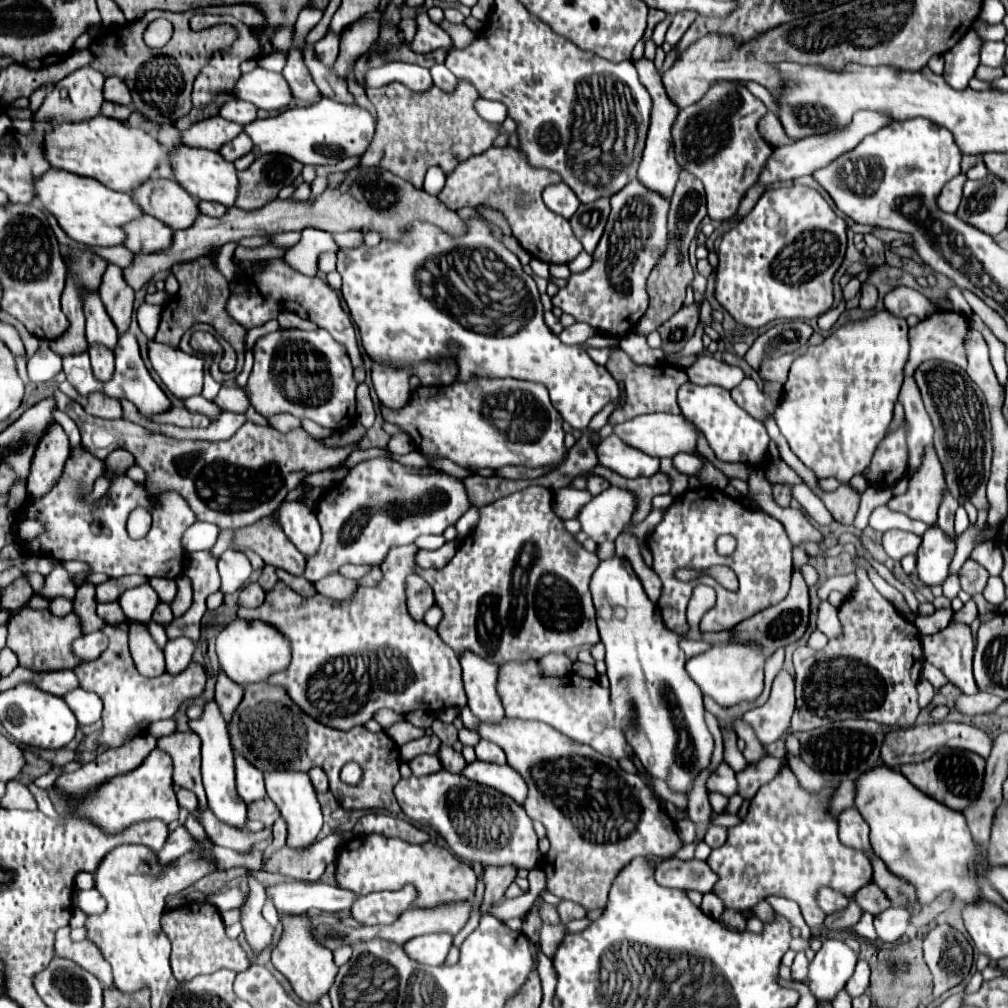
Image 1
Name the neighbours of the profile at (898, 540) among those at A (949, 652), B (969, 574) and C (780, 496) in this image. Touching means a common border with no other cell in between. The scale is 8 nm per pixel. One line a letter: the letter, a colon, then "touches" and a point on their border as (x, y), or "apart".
A: apart
B: apart
C: apart

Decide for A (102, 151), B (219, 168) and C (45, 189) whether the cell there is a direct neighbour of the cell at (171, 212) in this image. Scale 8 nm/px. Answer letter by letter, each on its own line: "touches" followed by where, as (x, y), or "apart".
A: touches (142, 185)
B: touches (186, 191)
C: touches (137, 203)

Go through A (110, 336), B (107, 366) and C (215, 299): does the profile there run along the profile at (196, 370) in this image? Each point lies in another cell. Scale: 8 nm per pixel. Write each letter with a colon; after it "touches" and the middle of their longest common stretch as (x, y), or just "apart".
A: apart
B: apart
C: touches (164, 343)

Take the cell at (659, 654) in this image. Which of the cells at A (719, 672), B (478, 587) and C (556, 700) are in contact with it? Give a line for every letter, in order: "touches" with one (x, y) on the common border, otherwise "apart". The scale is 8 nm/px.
A: touches (692, 679)
B: touches (593, 602)
C: touches (619, 722)

